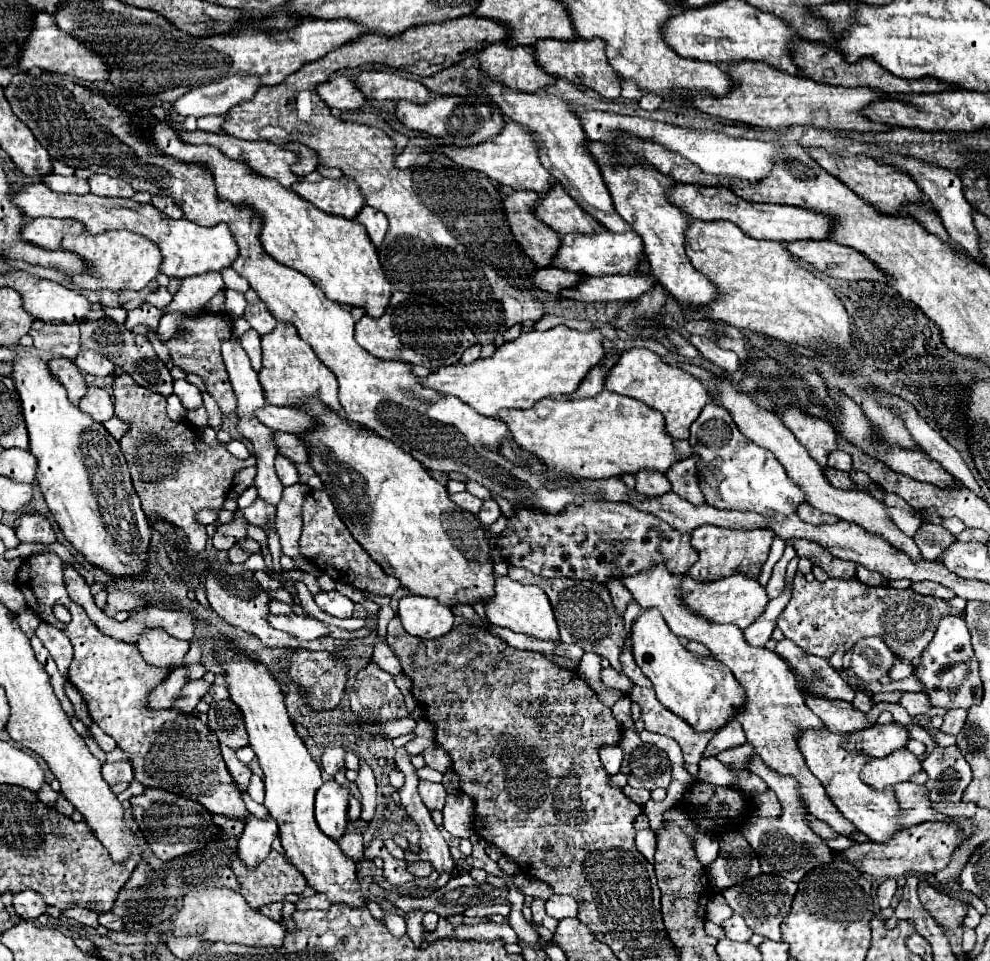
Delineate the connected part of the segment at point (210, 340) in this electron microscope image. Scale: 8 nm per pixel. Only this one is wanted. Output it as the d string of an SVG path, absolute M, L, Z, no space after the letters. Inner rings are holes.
M201 313L199 317L195 319L185 319L181 323L181 329L189 329L187 335L175 335L171 339L171 345L169 345L169 351L171 351L171 359L173 359L173 365L181 367L183 371L187 373L195 373L199 375L203 381L205 381L205 387L209 391L209 395L217 401L217 405L221 407L223 415L229 415L235 405L237 405L237 399L231 391L231 383L227 379L227 371L225 371L225 363L221 359L221 341L227 339L231 335L231 329L233 329L233 323L227 315L213 315L213 313Z

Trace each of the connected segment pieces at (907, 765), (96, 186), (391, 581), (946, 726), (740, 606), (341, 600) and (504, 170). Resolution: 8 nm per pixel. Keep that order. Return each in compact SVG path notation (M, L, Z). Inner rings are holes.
M899 749L883 759L871 759L863 769L863 781L873 789L885 789L909 781L921 771L921 761L911 751Z
M95 173L89 179L89 187L93 195L105 195L105 197L133 197L133 187L129 187L119 177L109 177Z
M311 489L303 501L303 531L301 531L299 545L301 545L301 553L309 561L313 561L321 571L331 575L331 579L349 583L359 591L385 597L385 595L393 595L401 587L399 579L383 573L383 567L375 563L367 555L367 551L363 551L363 547L353 539L353 535L347 531L345 523L337 515L325 489L319 489L319 491Z
M951 709L943 717L941 731L949 733L949 735L959 735L963 731L963 727L965 727L965 719L967 719L967 711L965 709Z
M743 573L725 577L719 581L707 581L707 583L695 581L687 575L681 583L681 591L683 591L685 603L691 609L695 609L699 615L703 615L715 623L735 623L739 629L749 627L765 611L765 607L769 603L765 587L759 583L759 579L745 577Z
M319 591L313 595L313 601L319 605L321 611L333 615L333 617L351 617L353 613L353 601L339 591Z
M507 121L505 129L491 141L485 141L473 147L439 147L439 151L445 153L449 159L453 159L457 165L467 169L477 169L489 175L491 179L495 179L497 183L513 189L535 191L539 195L545 195L555 181L539 161L539 145L535 141L535 133L513 121Z

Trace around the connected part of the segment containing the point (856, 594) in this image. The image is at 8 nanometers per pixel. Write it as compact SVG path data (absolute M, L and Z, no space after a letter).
M797 573L793 581L793 597L781 613L777 627L805 653L817 657L829 659L839 643L849 649L859 639L881 637L897 657L913 661L919 659L931 643L939 619L947 611L951 611L951 607L943 599L927 597L913 589L871 587L859 579L827 579L825 583L809 583L801 573Z

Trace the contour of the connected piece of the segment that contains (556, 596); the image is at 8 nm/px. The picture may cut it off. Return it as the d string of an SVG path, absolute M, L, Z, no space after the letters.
M507 565L507 567L509 567L511 579L521 581L521 583L539 585L547 593L551 607L553 607L553 613L555 613L555 619L557 619L557 625L559 625L561 643L577 643L585 651L593 651L593 653L609 659L611 667L615 671L621 671L619 655L623 653L625 639L627 639L625 621L617 613L613 599L611 599L605 585L599 585L599 583L587 581L587 579L567 579L567 577L543 579L523 567L511 567L511 565Z

